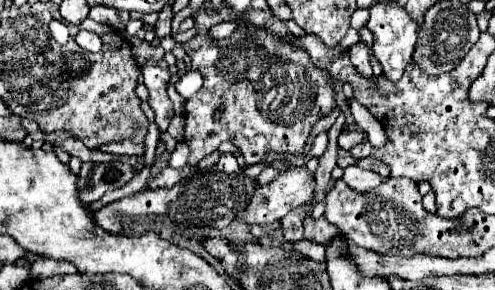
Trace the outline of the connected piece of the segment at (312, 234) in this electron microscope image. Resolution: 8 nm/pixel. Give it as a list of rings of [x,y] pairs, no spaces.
[[[323,216],[313,220],[313,218],[307,218],[305,220],[305,238],[317,242],[317,244],[331,244],[335,238],[343,238],[339,228],[329,224]]]

